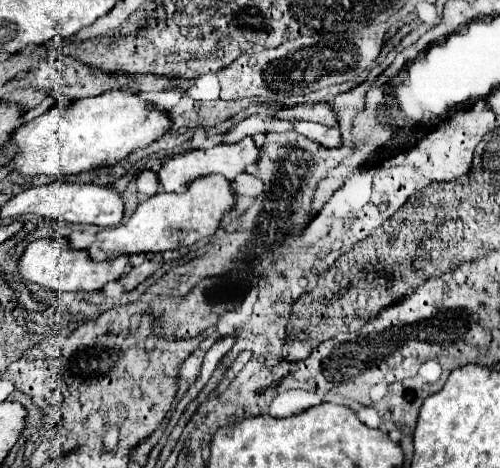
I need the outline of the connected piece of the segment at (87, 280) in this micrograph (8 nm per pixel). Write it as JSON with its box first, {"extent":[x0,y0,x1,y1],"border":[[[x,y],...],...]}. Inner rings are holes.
{"extent":[19,240,129,292],"border":[[[35,240],[31,242],[23,256],[19,258],[19,274],[35,282],[47,290],[57,290],[57,292],[97,292],[101,290],[107,282],[117,280],[125,266],[129,264],[129,256],[121,256],[117,260],[105,260],[93,262],[85,250],[71,250],[67,240]]]}

